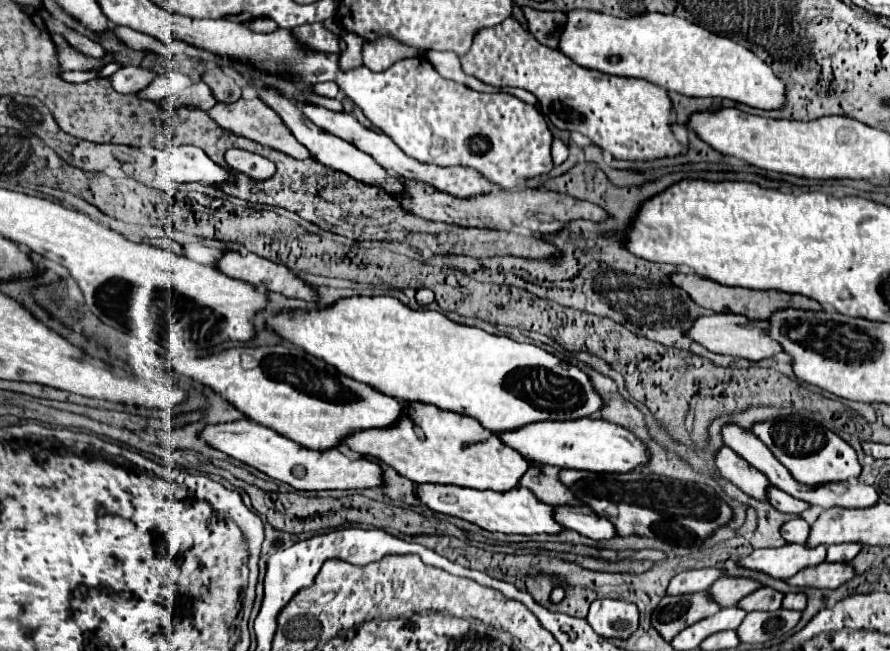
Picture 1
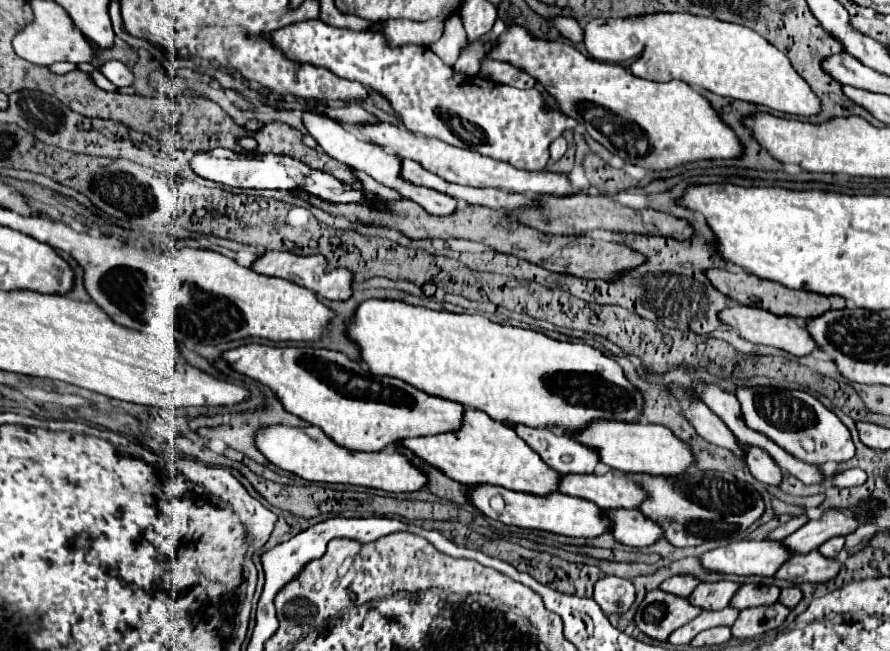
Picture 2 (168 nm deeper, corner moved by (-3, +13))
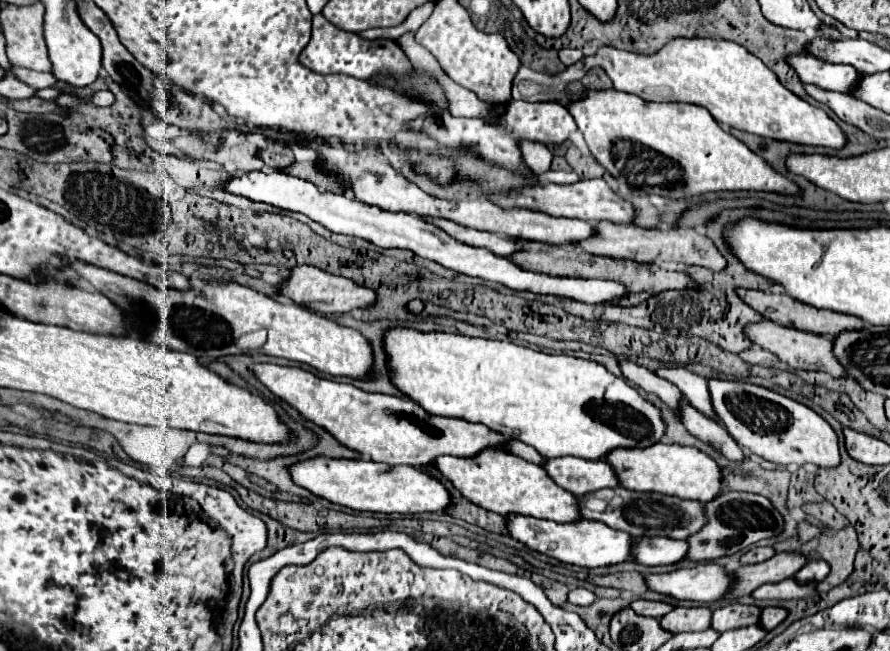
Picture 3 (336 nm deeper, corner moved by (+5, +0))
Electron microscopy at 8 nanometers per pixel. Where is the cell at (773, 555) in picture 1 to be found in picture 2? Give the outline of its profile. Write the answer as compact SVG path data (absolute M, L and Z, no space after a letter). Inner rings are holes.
M733 541L701 555L703 567L717 573L773 577L783 561L793 557L781 541Z

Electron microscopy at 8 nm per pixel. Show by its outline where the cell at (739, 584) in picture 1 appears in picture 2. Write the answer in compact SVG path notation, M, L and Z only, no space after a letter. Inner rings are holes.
M715 581L715 583L699 583L697 589L691 593L689 601L701 609L717 611L731 603L733 595L737 593L739 583L735 581Z

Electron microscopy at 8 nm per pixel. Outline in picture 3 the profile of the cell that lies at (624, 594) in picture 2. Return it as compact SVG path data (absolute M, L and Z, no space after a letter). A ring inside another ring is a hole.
M573 588L569 592L569 600L567 602L577 604L577 606L589 606L589 604L593 604L593 600L595 600L595 594L593 592L589 592L585 588Z

